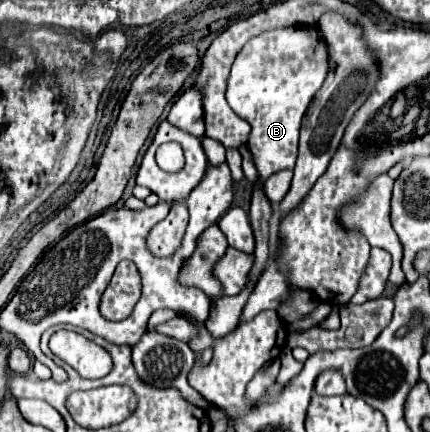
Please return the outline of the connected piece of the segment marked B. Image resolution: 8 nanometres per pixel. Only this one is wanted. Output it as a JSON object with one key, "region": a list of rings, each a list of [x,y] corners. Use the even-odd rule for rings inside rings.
{"region":[[[284,26],[250,38],[238,52],[226,88],[230,108],[250,126],[248,150],[262,180],[280,170],[292,170],[298,152],[302,116],[328,74],[330,54],[318,26]]]}

